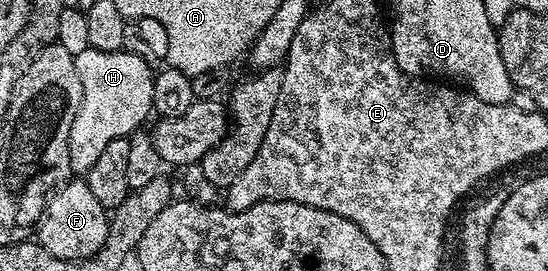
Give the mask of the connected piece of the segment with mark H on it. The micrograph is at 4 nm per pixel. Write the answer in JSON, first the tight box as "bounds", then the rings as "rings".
{"bounds":[69,47,154,174],"rings":[[[89,47],[75,56],[77,78],[81,78],[81,106],[73,118],[73,126],[69,126],[69,162],[72,173],[86,174],[97,162],[97,158],[105,151],[109,142],[130,137],[132,132],[140,131],[152,115],[154,80],[152,65],[146,64],[126,50],[121,52],[106,52]]]}

